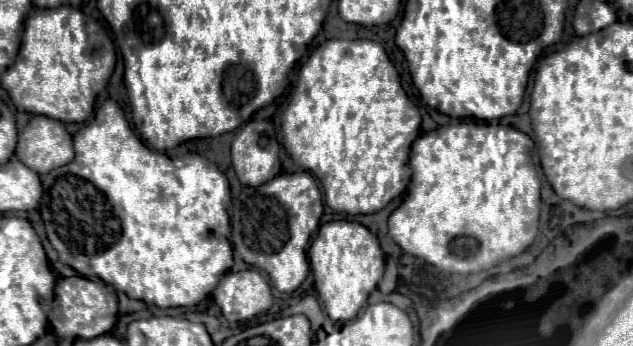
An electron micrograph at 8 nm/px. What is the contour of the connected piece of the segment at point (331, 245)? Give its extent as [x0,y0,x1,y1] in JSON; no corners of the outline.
[309,221,385,321]

